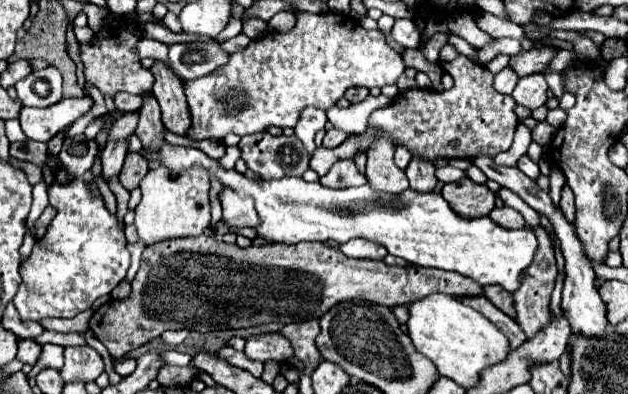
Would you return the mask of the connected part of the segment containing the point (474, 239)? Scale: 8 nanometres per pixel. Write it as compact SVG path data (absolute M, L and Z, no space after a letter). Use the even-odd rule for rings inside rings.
M164 143L158 153L148 153L142 149L142 155L150 163L160 163L166 165L172 175L176 177L180 171L192 167L194 163L200 163L210 171L210 175L218 177L222 185L238 191L252 195L256 201L256 209L260 213L260 225L256 227L258 235L264 239L272 239L278 243L300 243L300 241L336 241L336 243L346 243L354 237L364 237L370 241L376 241L388 249L390 255L406 259L412 265L418 267L434 267L434 269L444 269L444 271L456 271L464 277L474 279L480 285L500 285L508 293L514 293L520 287L520 275L522 271L532 263L538 241L532 229L522 227L522 229L504 229L498 223L494 223L488 215L476 217L476 219L464 219L460 217L450 203L440 195L440 193L418 193L412 189L406 189L404 193L392 195L392 193L382 193L374 191L368 185L362 187L348 187L348 189L328 189L324 185L316 183L306 183L300 177L292 179L278 179L278 181L252 181L246 175L238 173L236 169L224 171L218 161L206 157L200 149L194 147L178 147L178 145L168 145Z

